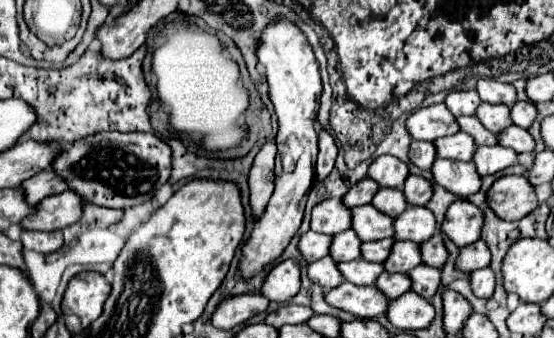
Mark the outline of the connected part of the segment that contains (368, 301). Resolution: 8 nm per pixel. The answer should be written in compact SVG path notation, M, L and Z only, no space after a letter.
M343 281L339 287L325 291L325 301L331 307L347 311L359 319L371 319L387 311L387 297L375 285L357 287Z

